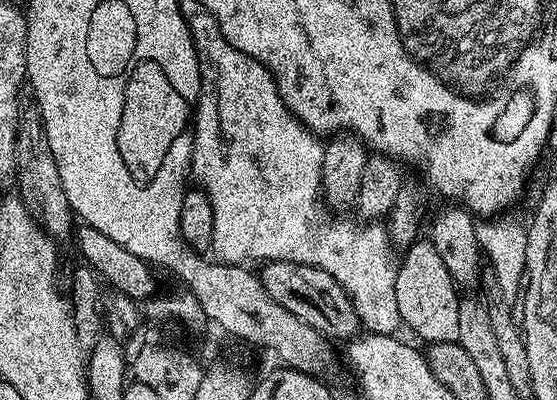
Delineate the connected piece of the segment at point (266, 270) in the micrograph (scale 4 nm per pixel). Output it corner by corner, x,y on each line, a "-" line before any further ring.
286,259
268,261
261,267
264,268
258,271
258,280
270,298
282,309
298,317
298,321
306,321
306,325
310,325
320,335
332,341
348,341
361,330
360,318
356,316
352,298
344,292
342,285
338,285
338,281
334,281
334,277
322,269

